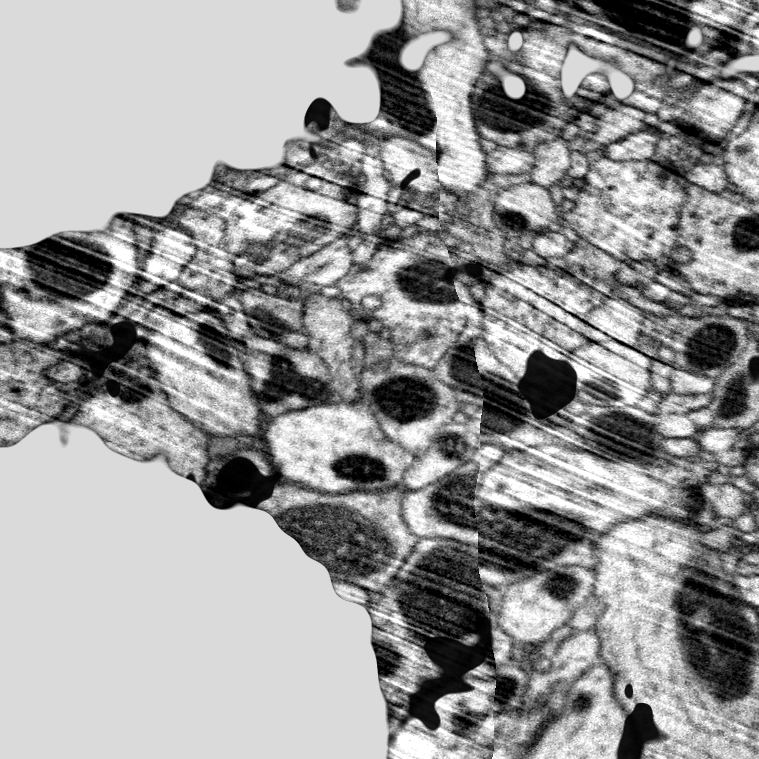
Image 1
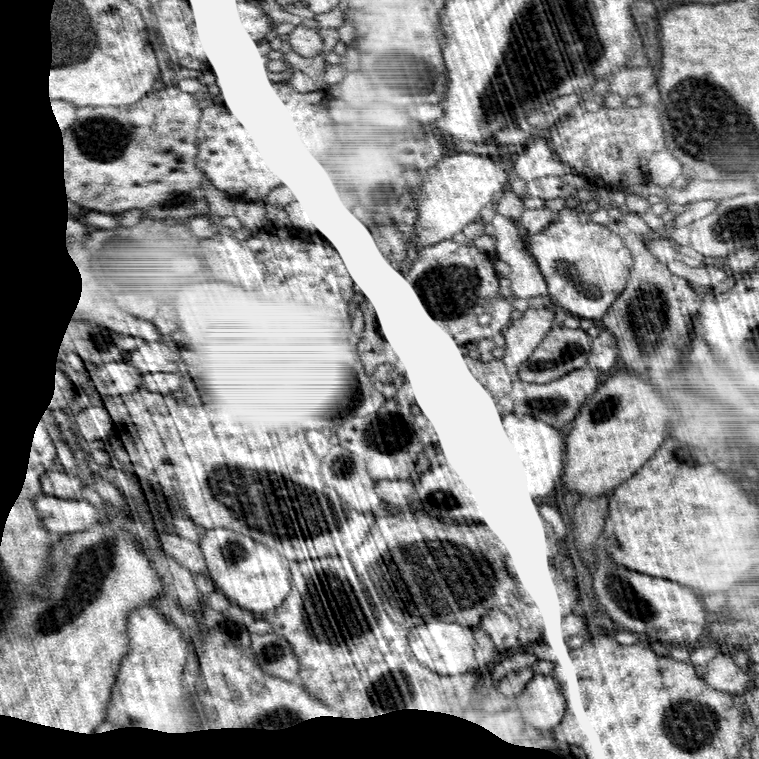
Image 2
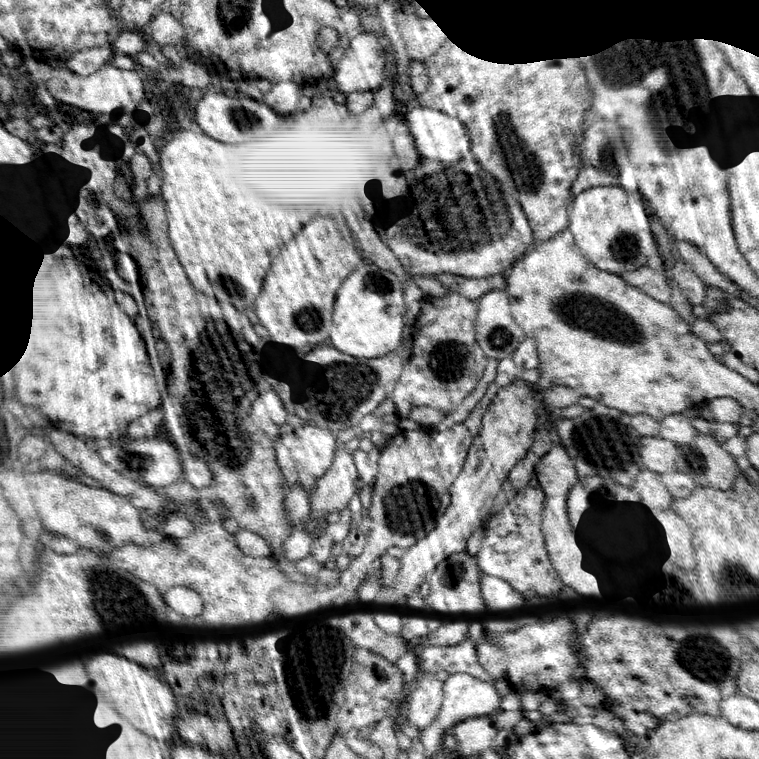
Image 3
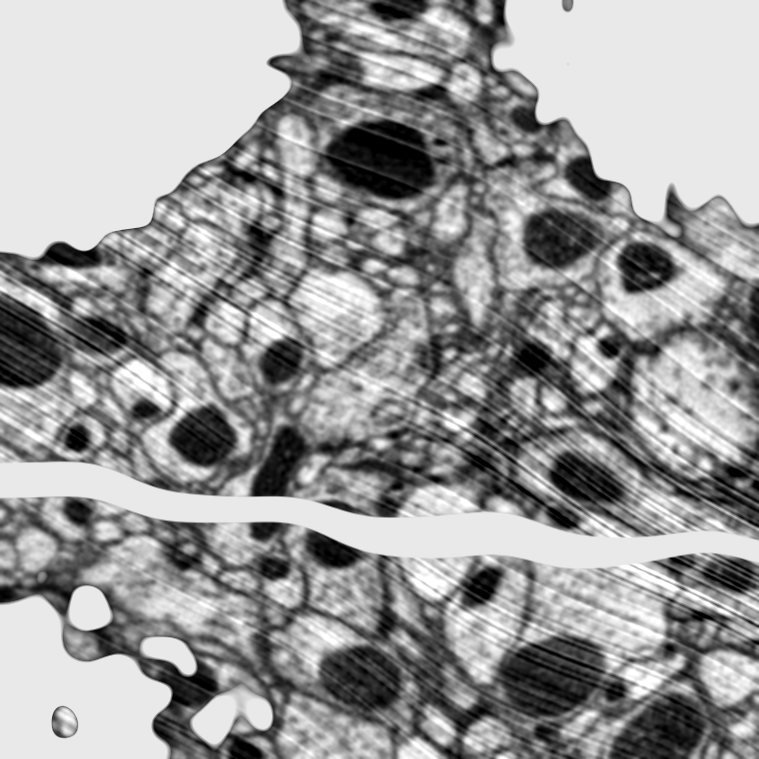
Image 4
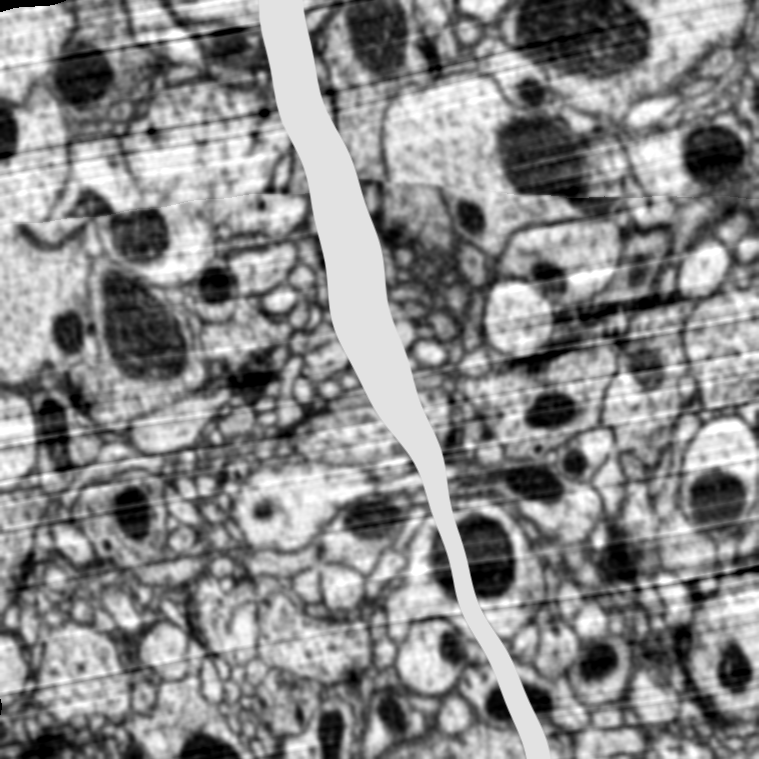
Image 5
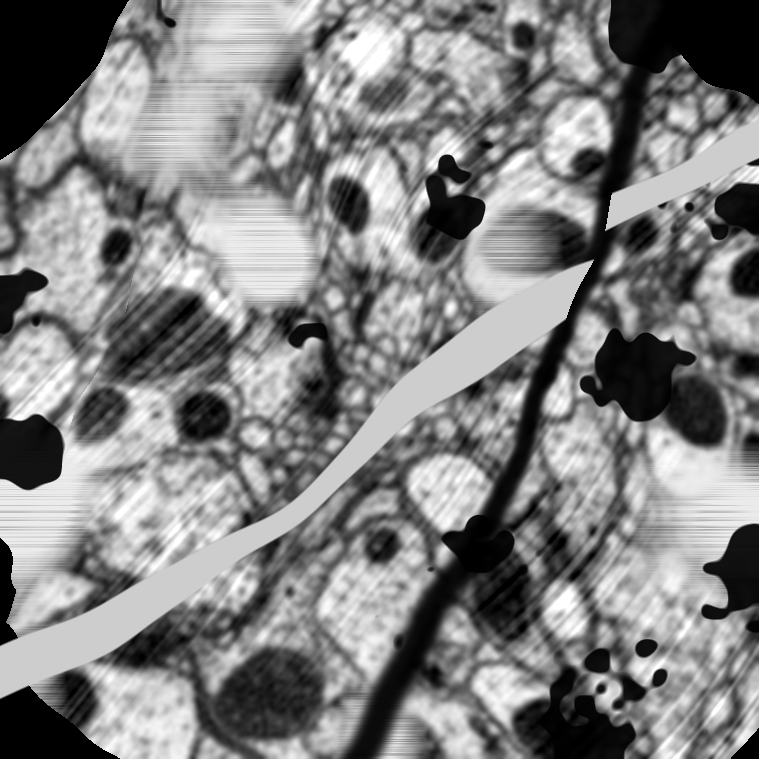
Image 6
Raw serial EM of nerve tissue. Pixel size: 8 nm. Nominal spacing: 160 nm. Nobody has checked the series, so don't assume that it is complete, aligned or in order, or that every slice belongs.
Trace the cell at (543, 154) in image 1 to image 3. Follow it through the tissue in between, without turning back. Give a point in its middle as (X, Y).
(423, 707)

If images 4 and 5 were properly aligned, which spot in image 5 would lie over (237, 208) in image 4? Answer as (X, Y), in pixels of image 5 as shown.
(221, 609)

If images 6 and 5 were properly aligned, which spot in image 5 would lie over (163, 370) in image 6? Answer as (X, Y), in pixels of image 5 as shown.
(155, 302)

